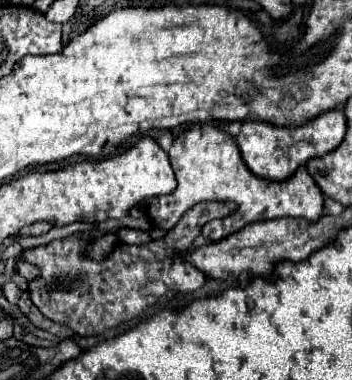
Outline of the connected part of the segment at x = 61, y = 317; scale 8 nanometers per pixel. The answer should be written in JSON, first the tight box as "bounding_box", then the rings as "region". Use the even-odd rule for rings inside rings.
{"bounding_box":[23,203,233,335],"region":[[[221,203],[195,205],[191,215],[179,221],[163,239],[151,241],[149,245],[119,243],[113,249],[113,253],[101,263],[85,259],[81,255],[85,241],[79,239],[79,235],[57,239],[49,245],[41,245],[35,249],[27,249],[23,251],[23,257],[41,269],[41,277],[29,283],[31,301],[39,307],[39,311],[45,317],[69,325],[79,335],[103,335],[107,329],[133,321],[147,309],[147,303],[151,303],[151,299],[147,301],[147,295],[143,295],[141,291],[151,279],[159,279],[175,289],[201,289],[205,285],[205,275],[193,265],[175,257],[179,257],[181,251],[191,249],[193,239],[201,233],[201,227],[209,219],[223,217],[233,209],[233,205]]]}

